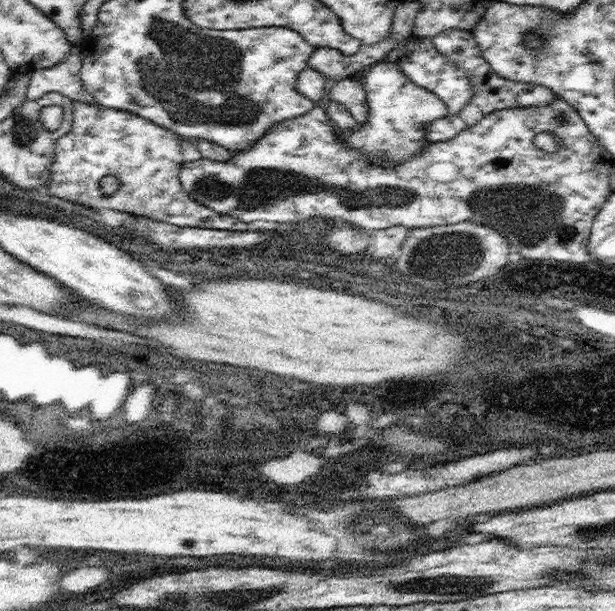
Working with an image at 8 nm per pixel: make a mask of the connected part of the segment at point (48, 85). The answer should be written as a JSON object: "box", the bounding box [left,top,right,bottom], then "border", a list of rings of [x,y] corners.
{"box":[27,44,95,104],"border":[[[73,44],[70,53],[68,53],[68,58],[64,62],[31,73],[27,87],[27,98],[36,100],[45,93],[56,91],[74,102],[95,104],[95,99],[83,88],[80,79],[79,73],[84,54],[83,46]]]}

